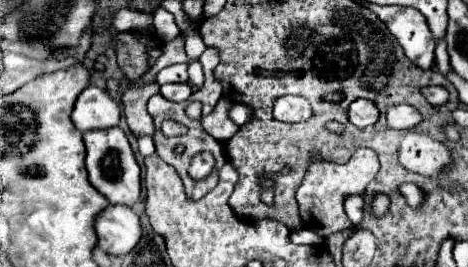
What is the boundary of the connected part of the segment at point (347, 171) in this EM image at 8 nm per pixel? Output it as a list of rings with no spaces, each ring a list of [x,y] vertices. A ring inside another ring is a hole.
[[[358,148],[346,164],[334,164],[330,160],[314,154],[314,160],[306,166],[306,176],[296,190],[296,200],[300,206],[300,218],[304,220],[304,228],[314,230],[318,236],[328,238],[334,232],[344,228],[352,228],[350,220],[344,214],[344,198],[346,194],[364,194],[366,186],[378,174],[378,156],[370,148]]]

